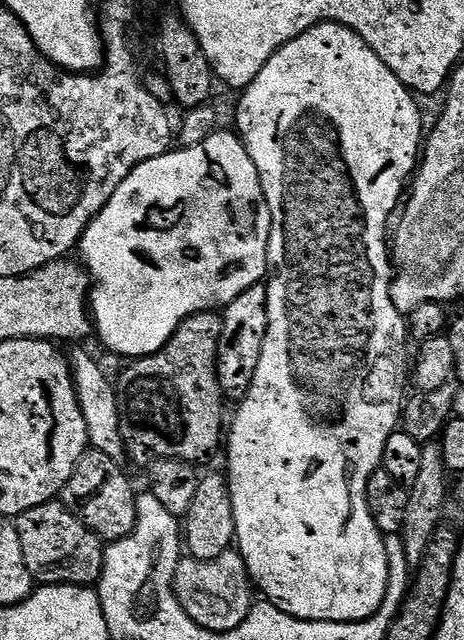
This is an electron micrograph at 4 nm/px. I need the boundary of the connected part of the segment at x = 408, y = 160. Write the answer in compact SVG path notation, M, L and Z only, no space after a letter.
M327 20L321 22L318 26L312 26L305 34L296 34L287 39L284 47L278 50L276 55L264 65L262 72L258 72L256 79L241 94L244 95L241 96L240 107L236 110L237 128L235 127L235 129L238 131L240 141L243 142L245 148L250 152L250 160L254 160L254 168L258 168L260 173L262 192L266 196L266 204L270 208L270 220L272 223L270 224L268 273L266 275L266 285L268 288L268 331L266 332L266 340L262 344L262 360L258 360L258 372L254 372L252 386L239 403L239 406L241 406L240 411L236 414L236 419L233 422L231 419L230 433L226 438L226 450L228 446L228 470L226 469L226 477L228 479L232 503L234 504L235 545L240 551L240 555L244 557L244 563L248 569L248 576L253 587L259 593L261 590L264 593L261 595L271 602L273 606L277 606L282 612L286 612L295 618L310 620L311 622L361 622L378 613L382 600L386 596L386 588L388 587L388 557L384 547L385 535L381 534L379 528L374 524L374 516L370 512L370 504L368 503L368 485L370 484L372 473L381 469L382 452L386 448L386 440L390 440L390 436L396 433L398 429L398 423L401 421L401 411L406 401L404 389L410 386L410 350L408 354L410 326L407 321L404 323L405 315L398 308L394 308L394 300L390 296L394 267L390 257L390 222L388 226L388 217L392 213L394 213L393 215L397 213L398 207L402 202L402 195L406 190L406 183L413 177L414 171L418 166L418 159L422 154L420 110L416 107L415 100L417 101L417 99L414 97L413 91L409 90L404 83L398 80L396 73L368 47L366 40L362 40L362 36L358 36L350 28L339 26L337 22L329 22Z

